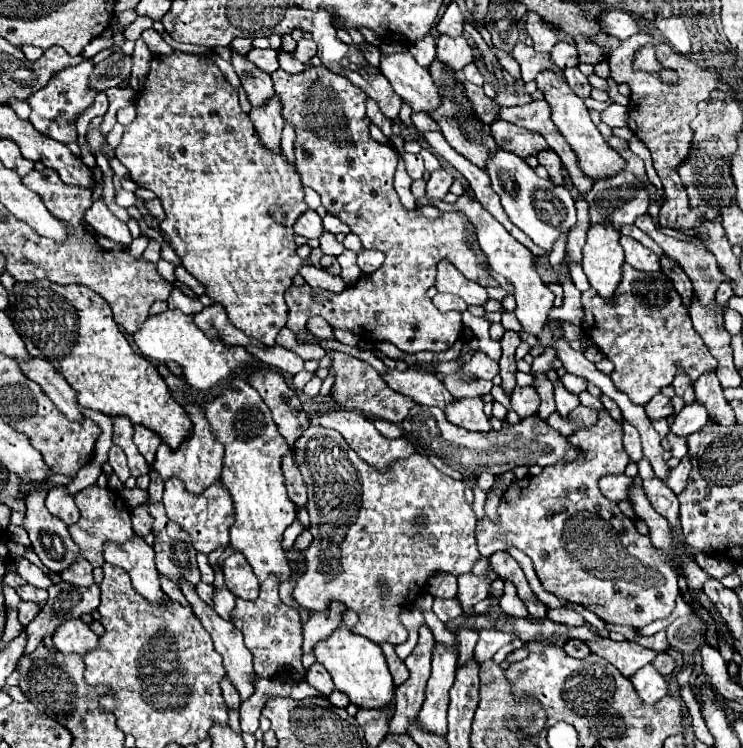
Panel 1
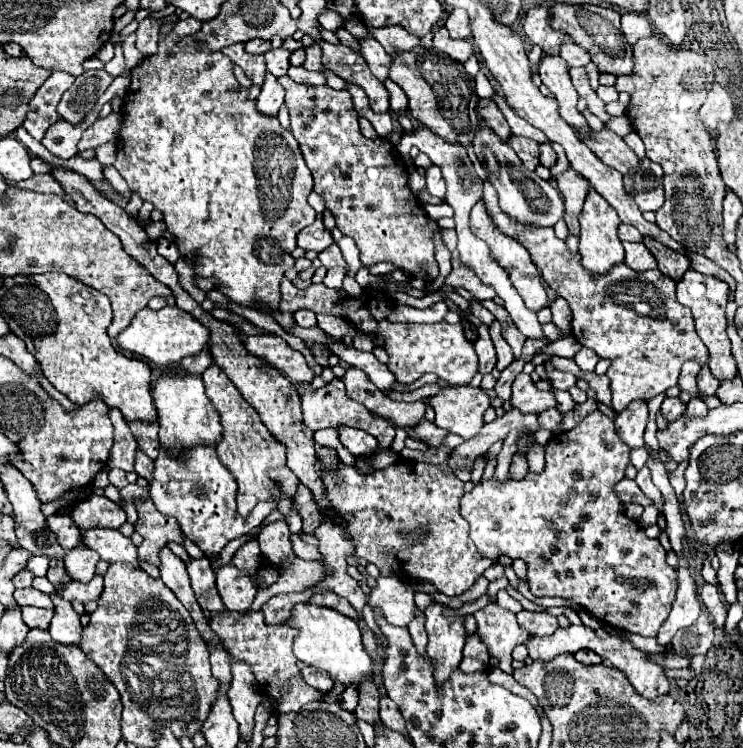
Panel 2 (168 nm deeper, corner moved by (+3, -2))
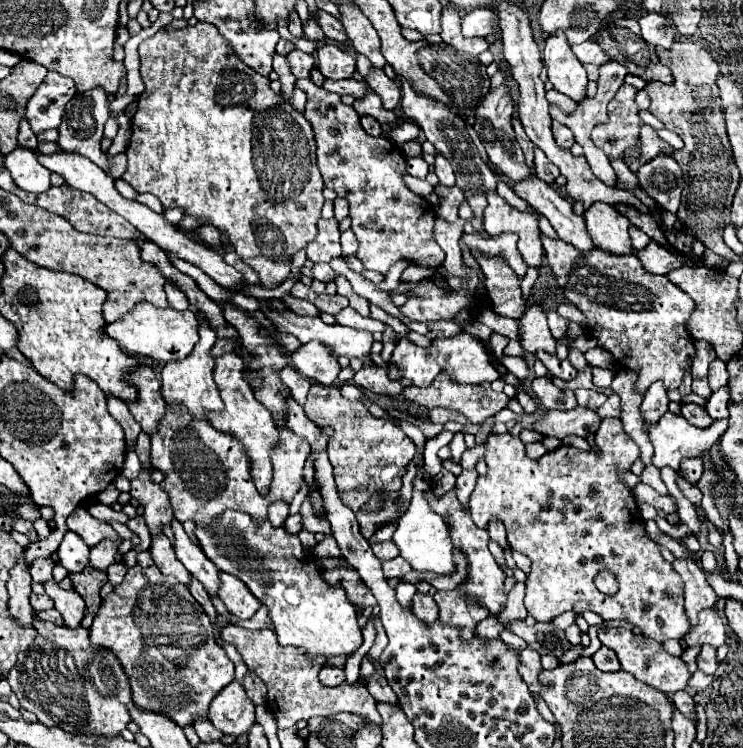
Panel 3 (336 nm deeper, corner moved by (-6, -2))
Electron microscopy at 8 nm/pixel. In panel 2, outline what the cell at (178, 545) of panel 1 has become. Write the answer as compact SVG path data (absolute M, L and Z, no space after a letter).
M135 498L135 510L139 514L135 532L143 536L143 542L139 546L139 558L157 566L157 548L167 546L169 542L183 544L181 528L177 520L173 520L171 516L157 512L151 498L145 498L145 500Z

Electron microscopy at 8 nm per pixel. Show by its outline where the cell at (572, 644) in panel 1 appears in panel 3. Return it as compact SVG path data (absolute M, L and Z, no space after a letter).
M600 648L598 652L592 654L592 660L594 660L594 664L596 664L602 672L614 672L614 670L620 670L618 658L614 656L614 652L612 652L610 648Z

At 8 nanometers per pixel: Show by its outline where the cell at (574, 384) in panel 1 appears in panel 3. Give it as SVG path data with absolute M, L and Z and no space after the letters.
M536 352L536 356L538 356L538 360L544 362L544 366L550 370L550 374L554 378L572 380L576 376L576 368L568 360L558 360L556 356L548 356L546 352Z

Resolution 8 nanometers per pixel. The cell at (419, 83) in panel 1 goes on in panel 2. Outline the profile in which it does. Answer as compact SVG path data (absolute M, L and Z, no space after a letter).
M363 36L359 38L359 52L365 58L369 70L373 72L373 76L377 76L379 80L385 80L389 76L389 64L391 64L391 56L383 50L383 46L371 38L371 36Z

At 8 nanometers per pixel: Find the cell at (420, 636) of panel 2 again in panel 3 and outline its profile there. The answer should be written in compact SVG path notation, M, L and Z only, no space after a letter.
M416 594L412 600L412 612L418 616L418 620L424 620L424 624L434 624L438 620L438 606L432 600L432 596Z

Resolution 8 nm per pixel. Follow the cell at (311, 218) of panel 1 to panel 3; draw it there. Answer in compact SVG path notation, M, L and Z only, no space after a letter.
M336 218L318 222L318 236L308 244L306 254L312 262L330 262L332 258L342 254L340 246L340 230Z

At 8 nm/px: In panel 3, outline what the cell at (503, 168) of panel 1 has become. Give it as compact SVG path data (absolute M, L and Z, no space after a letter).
M500 86L496 90L492 90L484 100L482 104L478 106L476 110L476 124L474 124L474 130L480 132L480 138L484 142L484 148L488 152L488 158L490 162L498 168L500 174L508 176L510 180L524 180L526 176L534 176L534 172L526 166L526 160L524 160L524 154L522 154L522 148L518 146L518 142L514 140L514 134L512 134L512 98L506 90L506 86Z

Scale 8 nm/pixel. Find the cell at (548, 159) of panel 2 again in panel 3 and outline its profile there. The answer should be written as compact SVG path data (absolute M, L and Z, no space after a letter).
M554 122L552 124L552 132L554 132L554 140L556 140L556 144L560 146L560 148L570 148L572 144L574 144L574 136L572 136L572 132L564 126L564 124L560 124L560 122Z

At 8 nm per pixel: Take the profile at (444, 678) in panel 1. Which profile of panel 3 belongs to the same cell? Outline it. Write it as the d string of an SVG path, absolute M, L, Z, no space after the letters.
M456 590L436 592L434 602L438 604L442 624L450 624L452 628L462 628L462 640L470 640L470 636L474 636L476 624L484 620L486 616L490 616L486 608L474 602L470 604L468 600L458 596Z

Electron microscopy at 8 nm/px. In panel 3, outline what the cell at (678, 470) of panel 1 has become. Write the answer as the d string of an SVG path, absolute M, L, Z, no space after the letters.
M686 458L682 460L682 472L684 472L684 478L690 482L690 484L698 484L702 472L704 472L704 464L702 464L702 458Z

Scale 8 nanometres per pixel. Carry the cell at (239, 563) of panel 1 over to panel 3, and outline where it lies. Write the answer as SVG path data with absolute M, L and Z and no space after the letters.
M222 572L220 582L222 582L222 586L220 586L218 594L220 594L222 602L226 604L226 608L234 616L250 618L260 608L260 600L236 576L230 576L230 574Z

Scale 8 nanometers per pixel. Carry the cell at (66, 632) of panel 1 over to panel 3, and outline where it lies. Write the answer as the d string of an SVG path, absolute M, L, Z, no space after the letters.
M48 580L46 584L46 594L54 600L56 604L56 610L62 614L62 618L66 620L64 626L68 628L80 628L80 622L84 618L84 610L86 610L86 604L84 604L84 598L76 592L66 592L62 590L56 582Z

